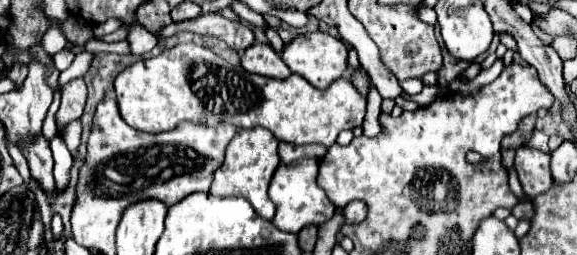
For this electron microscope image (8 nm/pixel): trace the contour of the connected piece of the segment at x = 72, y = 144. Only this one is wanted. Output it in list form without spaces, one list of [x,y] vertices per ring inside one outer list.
[[[73,120],[67,128],[65,128],[65,144],[69,148],[69,152],[75,156],[77,150],[79,150],[79,144],[81,144],[81,132],[83,132],[83,126],[81,126],[81,120]]]

